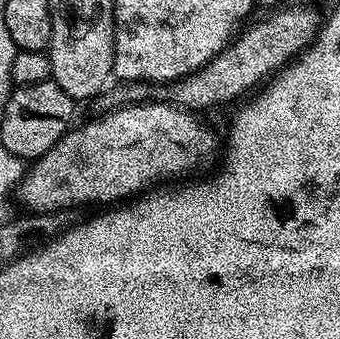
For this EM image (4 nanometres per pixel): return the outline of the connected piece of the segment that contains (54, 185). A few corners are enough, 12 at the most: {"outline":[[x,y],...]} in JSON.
{"outline":[[132,103],[27,168],[25,208],[128,201],[216,155],[193,112]]}

